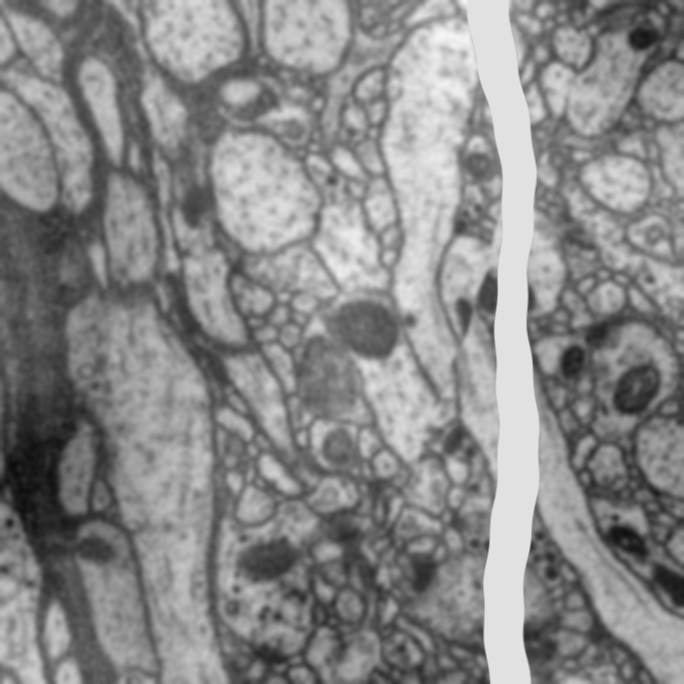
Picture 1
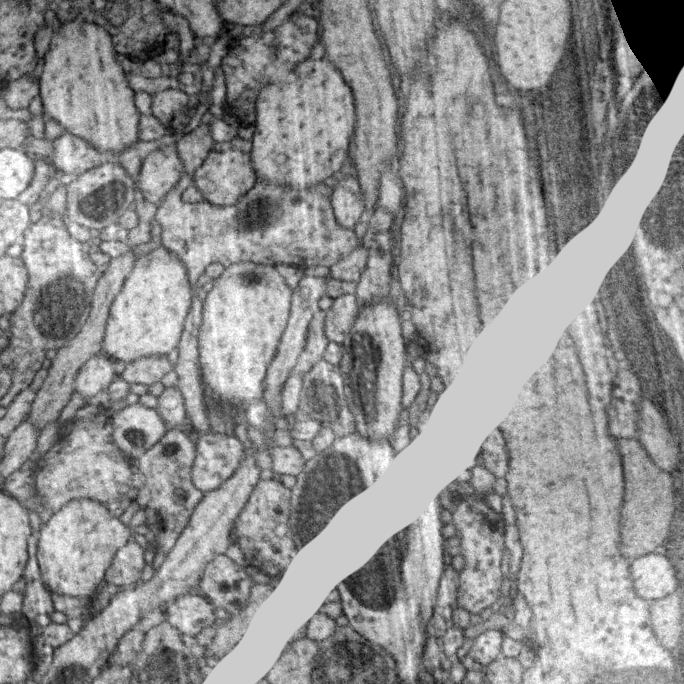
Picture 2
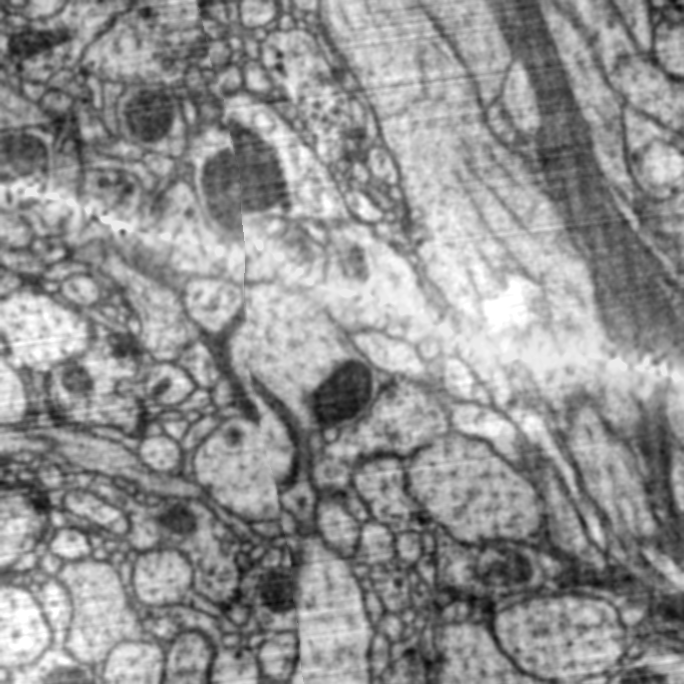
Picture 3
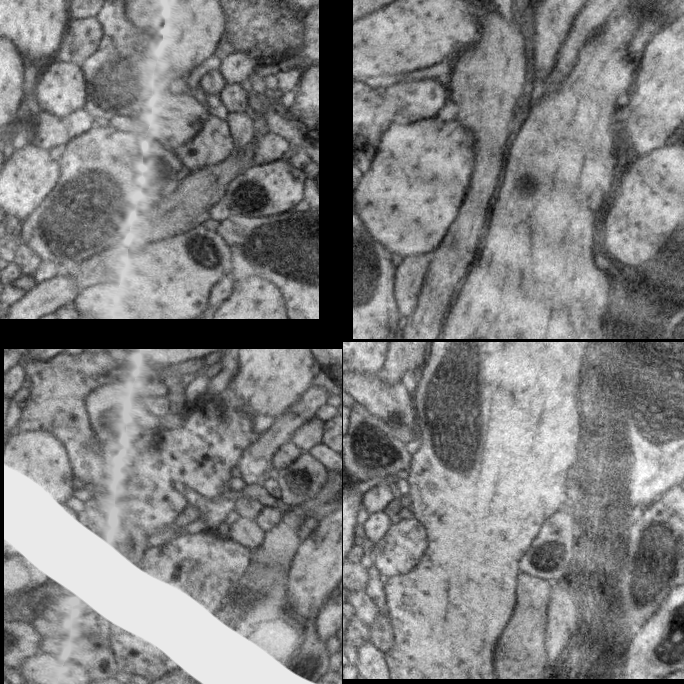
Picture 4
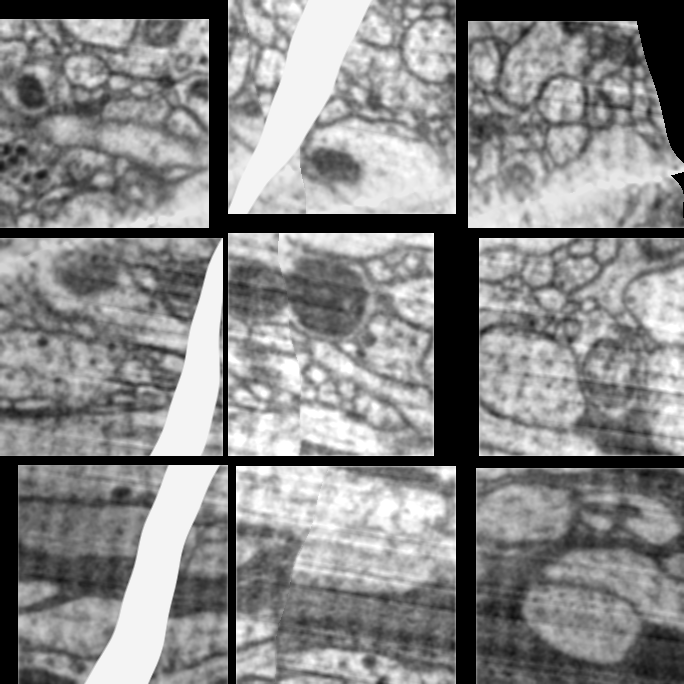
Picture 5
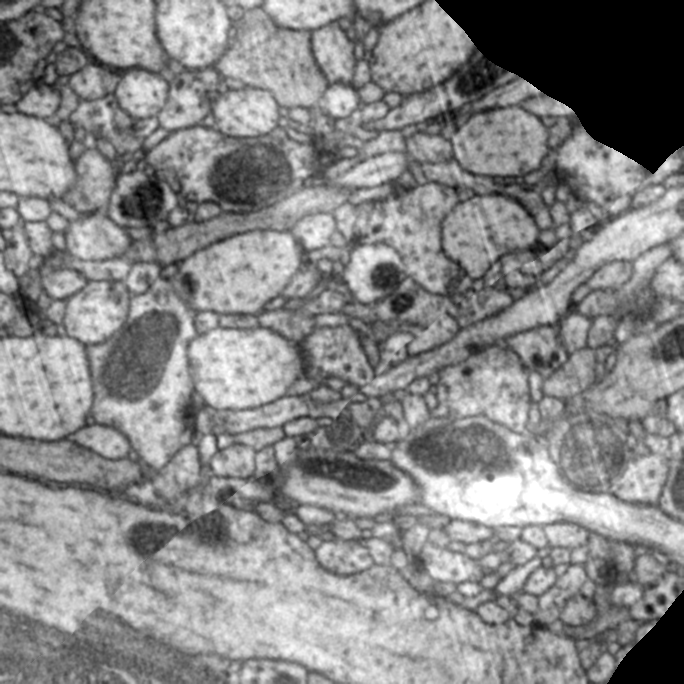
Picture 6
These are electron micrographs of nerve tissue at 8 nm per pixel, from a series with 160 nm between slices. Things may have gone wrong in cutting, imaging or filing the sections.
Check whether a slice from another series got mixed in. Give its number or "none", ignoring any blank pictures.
none

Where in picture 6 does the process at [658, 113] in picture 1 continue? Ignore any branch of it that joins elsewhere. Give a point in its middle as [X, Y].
[193, 24]

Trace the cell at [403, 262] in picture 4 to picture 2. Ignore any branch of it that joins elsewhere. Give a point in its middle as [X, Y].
[347, 205]

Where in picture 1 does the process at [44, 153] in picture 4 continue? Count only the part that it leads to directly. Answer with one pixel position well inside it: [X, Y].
[622, 184]

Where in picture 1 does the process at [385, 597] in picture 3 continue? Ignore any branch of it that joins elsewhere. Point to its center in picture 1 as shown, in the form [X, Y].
[355, 122]

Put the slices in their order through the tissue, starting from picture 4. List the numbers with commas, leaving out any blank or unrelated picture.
4, 6, 2, 3, 5, 1

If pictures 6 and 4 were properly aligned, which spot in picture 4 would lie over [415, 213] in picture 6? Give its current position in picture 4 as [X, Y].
[47, 410]

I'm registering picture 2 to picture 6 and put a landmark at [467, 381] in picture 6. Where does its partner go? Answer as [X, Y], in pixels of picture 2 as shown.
[262, 514]

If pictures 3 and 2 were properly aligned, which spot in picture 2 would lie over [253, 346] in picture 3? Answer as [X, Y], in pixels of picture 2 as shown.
[206, 378]

